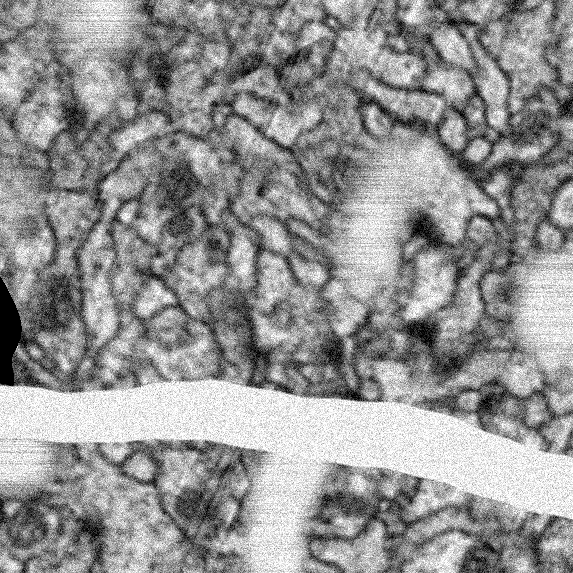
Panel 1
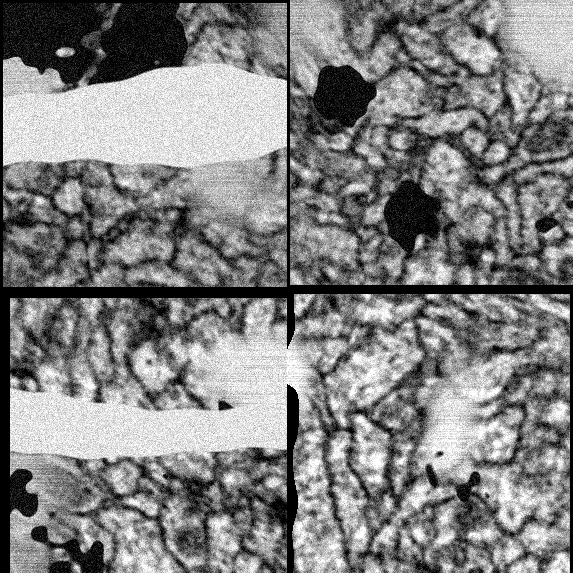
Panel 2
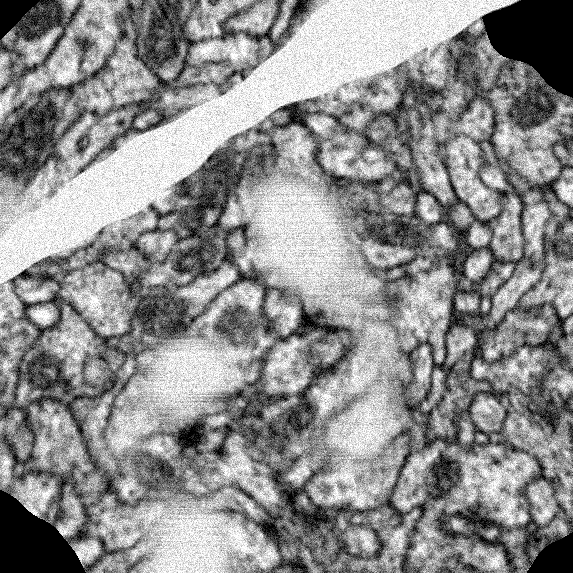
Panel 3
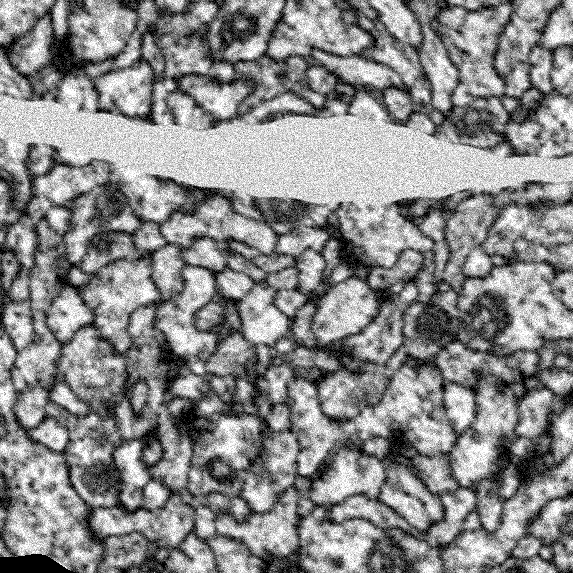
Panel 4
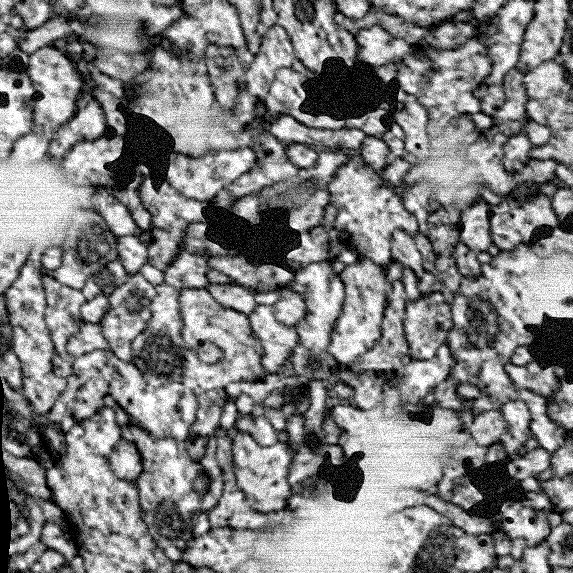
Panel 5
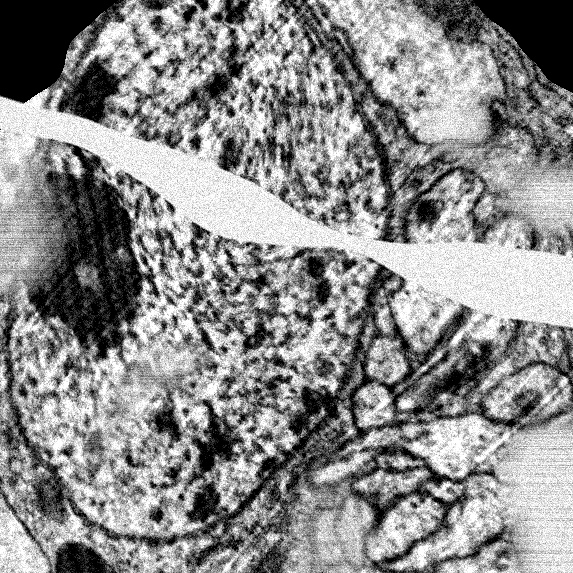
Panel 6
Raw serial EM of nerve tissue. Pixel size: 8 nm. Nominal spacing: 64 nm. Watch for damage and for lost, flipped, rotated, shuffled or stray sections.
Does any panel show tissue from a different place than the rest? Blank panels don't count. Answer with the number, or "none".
6

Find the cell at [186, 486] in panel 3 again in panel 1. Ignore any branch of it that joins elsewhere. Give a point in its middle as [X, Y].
[518, 373]

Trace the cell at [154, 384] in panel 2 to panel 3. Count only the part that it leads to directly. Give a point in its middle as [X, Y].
[132, 266]

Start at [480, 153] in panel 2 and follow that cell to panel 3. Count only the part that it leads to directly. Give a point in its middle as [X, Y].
[477, 264]

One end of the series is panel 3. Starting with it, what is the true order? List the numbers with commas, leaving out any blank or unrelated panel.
3, 5, 1, 4, 2

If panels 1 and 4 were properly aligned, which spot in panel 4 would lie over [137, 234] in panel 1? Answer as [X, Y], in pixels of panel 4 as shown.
[62, 242]

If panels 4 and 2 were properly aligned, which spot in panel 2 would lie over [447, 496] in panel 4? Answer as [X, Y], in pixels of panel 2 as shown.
[242, 257]

